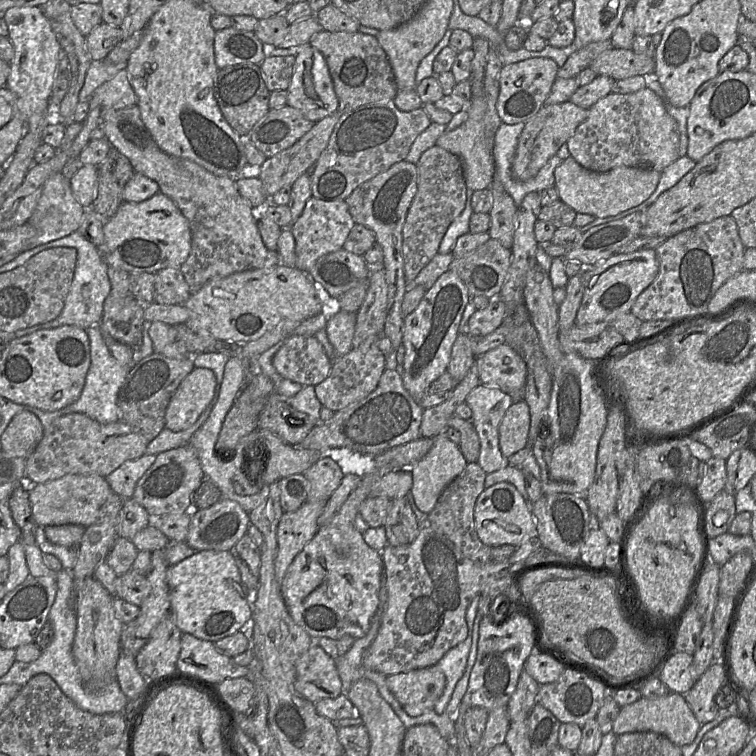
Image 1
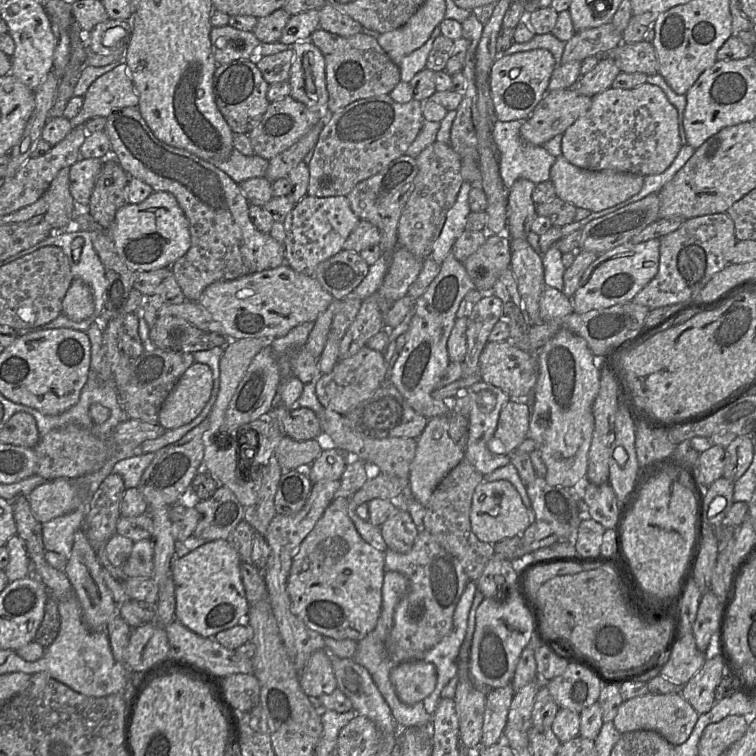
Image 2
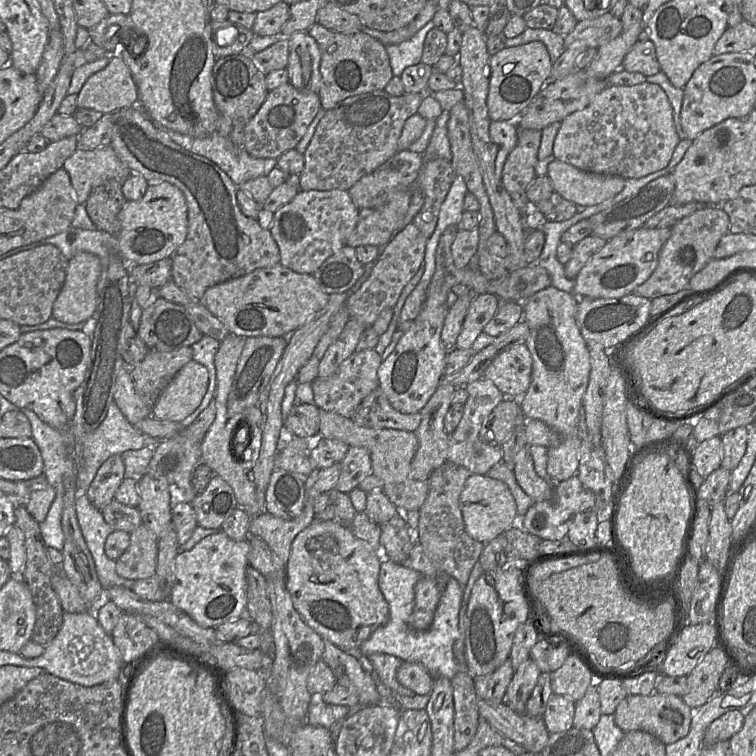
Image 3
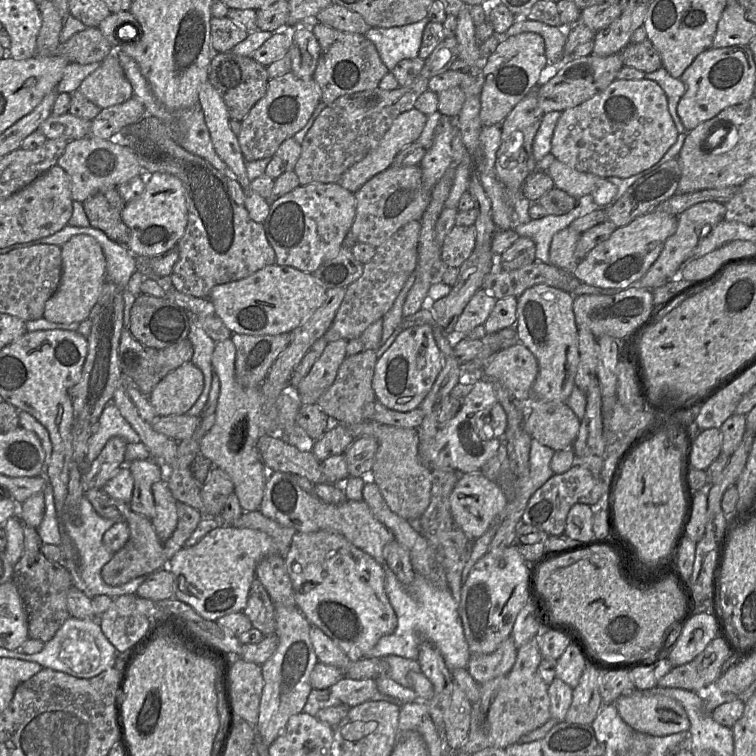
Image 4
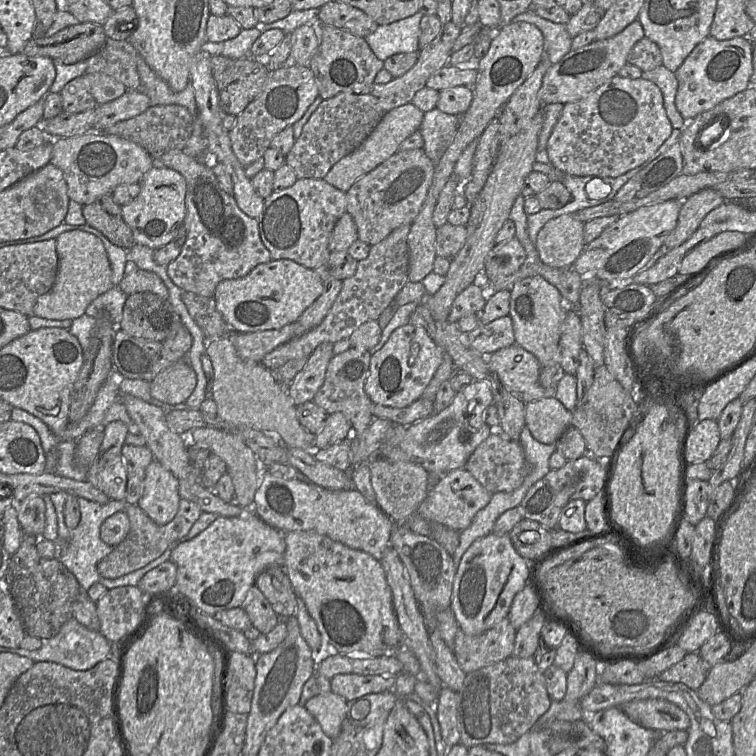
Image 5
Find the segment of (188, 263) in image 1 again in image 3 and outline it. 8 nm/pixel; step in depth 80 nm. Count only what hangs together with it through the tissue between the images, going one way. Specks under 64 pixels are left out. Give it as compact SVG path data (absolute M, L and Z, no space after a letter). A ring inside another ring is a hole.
M139 105L125 108L117 112L113 112L113 132L112 132L112 140L110 145L115 151L117 157L132 171L132 173L137 173L142 175L147 180L148 184L169 182L174 186L176 186L177 188L179 188L184 194L184 197L187 203L187 209L188 209L188 233L185 241L176 249L176 251L172 255L172 278L171 279L177 284L178 287L180 287L183 291L185 291L193 300L201 301L205 291L213 285L249 274L256 269L272 267L277 264L280 264L280 250L276 241L272 237L269 230L260 226L257 219L250 218L242 213L236 197L238 186L231 180L231 178L223 170L221 170L219 166L217 166L209 159L201 155L192 153L189 150L186 150L183 147L181 147L175 141L173 141L170 138L168 131L159 127L156 123L154 123Z

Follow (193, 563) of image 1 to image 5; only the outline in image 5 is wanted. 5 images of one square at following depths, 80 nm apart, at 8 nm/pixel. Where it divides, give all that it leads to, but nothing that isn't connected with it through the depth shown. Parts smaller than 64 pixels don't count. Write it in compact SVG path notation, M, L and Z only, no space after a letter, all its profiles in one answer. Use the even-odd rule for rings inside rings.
M258 515L248 518L219 516L196 537L179 542L171 551L170 560L177 567L176 596L213 616L241 607L262 571L270 566L284 565L285 551L285 533Z

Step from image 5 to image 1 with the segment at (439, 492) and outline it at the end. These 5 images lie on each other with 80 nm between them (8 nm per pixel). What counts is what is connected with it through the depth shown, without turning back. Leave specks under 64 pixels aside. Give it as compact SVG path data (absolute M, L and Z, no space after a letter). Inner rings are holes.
M508 482L485 488L475 504L474 520L479 539L487 546L510 544L519 546L522 541L538 536L536 521L523 496Z

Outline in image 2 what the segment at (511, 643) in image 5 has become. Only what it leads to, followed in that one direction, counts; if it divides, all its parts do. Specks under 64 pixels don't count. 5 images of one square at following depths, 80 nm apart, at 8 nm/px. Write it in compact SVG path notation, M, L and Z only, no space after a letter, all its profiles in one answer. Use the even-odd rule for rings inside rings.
M512 684L491 690L486 694L480 748L488 748L504 741L503 733L513 695Z

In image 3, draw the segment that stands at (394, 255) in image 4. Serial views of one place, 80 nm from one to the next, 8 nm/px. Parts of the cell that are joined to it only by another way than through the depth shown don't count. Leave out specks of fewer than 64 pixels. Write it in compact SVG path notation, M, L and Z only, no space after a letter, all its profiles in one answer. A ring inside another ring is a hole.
M413 223L407 224L386 245L370 270L368 278L354 293L348 295L345 306L350 319L358 320L370 327L385 309L393 309L404 287L424 264L427 238Z

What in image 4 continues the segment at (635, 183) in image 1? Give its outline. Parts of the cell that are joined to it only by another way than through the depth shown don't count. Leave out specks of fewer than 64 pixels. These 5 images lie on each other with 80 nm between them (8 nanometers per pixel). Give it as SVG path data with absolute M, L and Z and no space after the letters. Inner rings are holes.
M555 159L547 169L555 187L567 192L578 200L585 195L592 195L605 188L607 192L617 192L617 187L607 178L591 173L580 172Z

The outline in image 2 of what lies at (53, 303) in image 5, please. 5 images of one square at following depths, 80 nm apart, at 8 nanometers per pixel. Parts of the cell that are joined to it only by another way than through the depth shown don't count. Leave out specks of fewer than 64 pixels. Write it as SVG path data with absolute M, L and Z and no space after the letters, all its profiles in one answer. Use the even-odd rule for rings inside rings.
M73 278L63 300L62 314L74 321L89 318L94 313L91 289L80 279Z

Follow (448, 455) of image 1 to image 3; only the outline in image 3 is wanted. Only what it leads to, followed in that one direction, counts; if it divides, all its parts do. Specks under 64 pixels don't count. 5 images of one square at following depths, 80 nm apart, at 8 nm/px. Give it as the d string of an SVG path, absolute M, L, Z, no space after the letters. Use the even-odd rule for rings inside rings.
M442 379L427 404L419 412L421 423L416 431L419 448L412 461L412 476L428 480L431 473L447 462L450 435L446 433L444 418L453 405L457 387Z

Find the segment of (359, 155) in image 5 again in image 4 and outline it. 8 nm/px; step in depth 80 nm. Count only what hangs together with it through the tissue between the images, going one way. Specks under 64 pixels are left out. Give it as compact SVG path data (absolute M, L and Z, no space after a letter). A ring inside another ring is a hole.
M416 108L401 113L377 148L352 165L341 176L338 184L353 193L358 191L373 176L389 168L405 146L418 140L426 122L427 116Z

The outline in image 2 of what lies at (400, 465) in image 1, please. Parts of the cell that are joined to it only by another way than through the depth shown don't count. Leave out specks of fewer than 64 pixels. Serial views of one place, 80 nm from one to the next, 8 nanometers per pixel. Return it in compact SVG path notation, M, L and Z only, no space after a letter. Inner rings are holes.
M335 498L326 508L323 516L318 520L313 530L301 542L293 557L288 581L287 592L291 600L292 610L294 614L301 619L305 625L311 630L321 634L324 637L333 638L335 640L351 639L356 642L365 638L377 625L382 608L382 586L383 575L385 572L384 549L373 546L363 540L356 530L352 520L348 515L349 498Z

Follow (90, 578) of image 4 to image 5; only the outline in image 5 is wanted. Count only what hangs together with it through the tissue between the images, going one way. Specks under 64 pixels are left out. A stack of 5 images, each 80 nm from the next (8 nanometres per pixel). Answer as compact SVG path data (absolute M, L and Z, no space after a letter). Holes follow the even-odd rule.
M78 497L78 504L80 509L79 524L74 529L69 530L69 539L65 541L65 544L62 544L62 542L58 544L58 560L75 576L83 592L86 592L95 583L101 583L107 589L119 586L137 586L148 571L170 559L171 547L145 567L125 576L116 579L102 577L98 572L98 563L109 555L114 547L102 541L100 527L109 516L118 511L126 511L127 502L125 500L110 499L107 504L101 505L86 498Z

